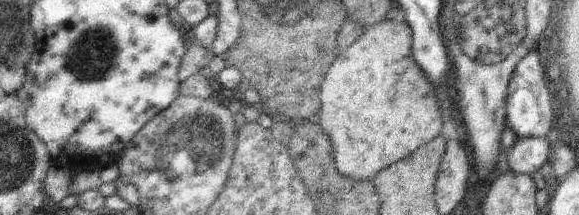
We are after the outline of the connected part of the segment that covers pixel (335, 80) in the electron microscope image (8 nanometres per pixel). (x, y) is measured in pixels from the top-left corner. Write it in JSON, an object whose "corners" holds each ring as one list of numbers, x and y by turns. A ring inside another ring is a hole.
{"corners":[[382,20,372,25,350,45,346,47,332,63,322,87,320,87,320,119,333,149,333,166,343,177,354,179,372,179,386,167,410,157,414,151,430,143,441,135,442,121,438,97,434,95,434,85,426,81,422,69,414,63,414,81,408,81,406,63,402,63,410,53,412,33,405,21]]}

